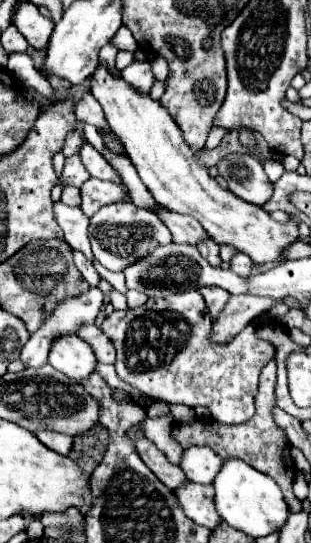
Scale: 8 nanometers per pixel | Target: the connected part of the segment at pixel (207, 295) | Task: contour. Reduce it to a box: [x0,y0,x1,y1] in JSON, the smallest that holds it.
[200,287,230,319]

